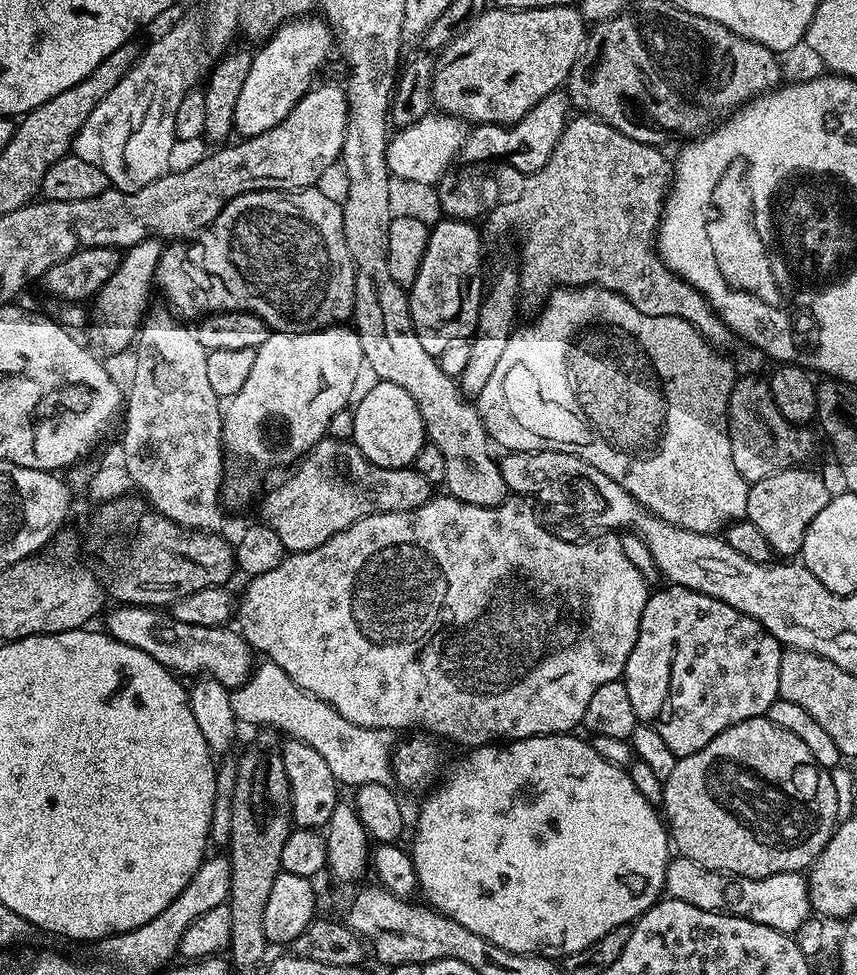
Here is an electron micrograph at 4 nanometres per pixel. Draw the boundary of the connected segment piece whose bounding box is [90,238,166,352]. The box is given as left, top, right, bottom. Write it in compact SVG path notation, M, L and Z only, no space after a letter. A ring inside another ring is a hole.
M153 238L138 242L133 248L127 249L121 255L118 270L114 270L110 282L106 282L106 286L102 286L102 290L96 293L96 313L93 316L91 313L90 320L96 323L96 340L102 347L120 352L128 343L129 347L137 339L138 329L150 308L148 295L154 291L156 267L165 247L163 239Z

